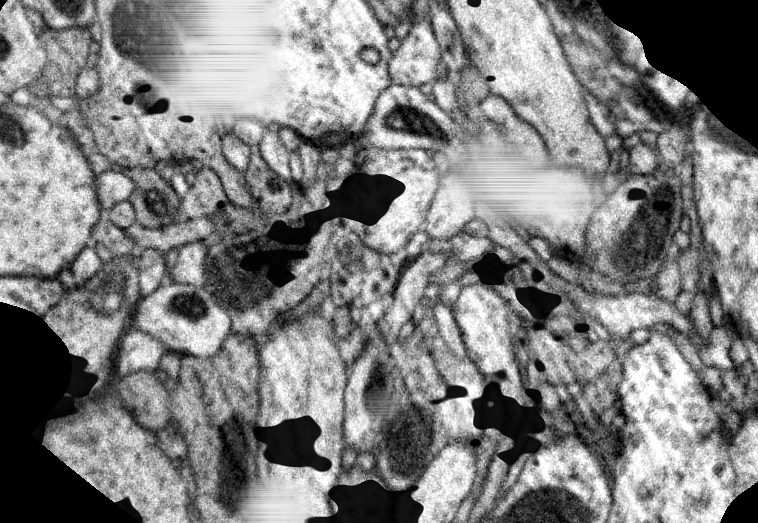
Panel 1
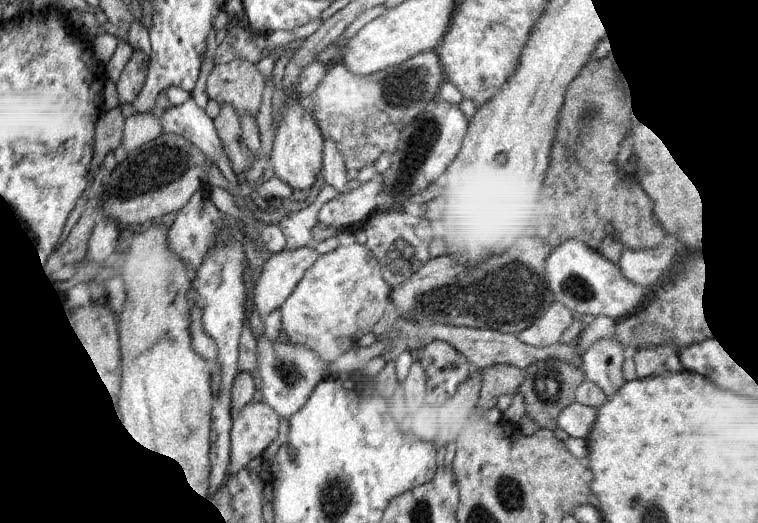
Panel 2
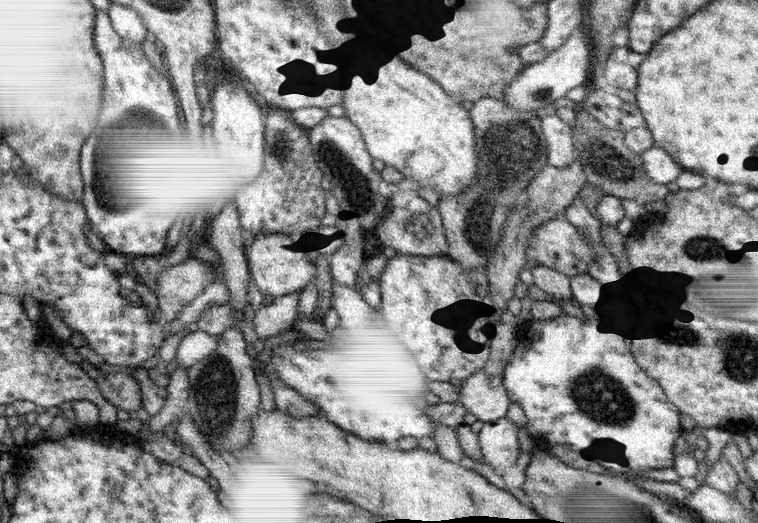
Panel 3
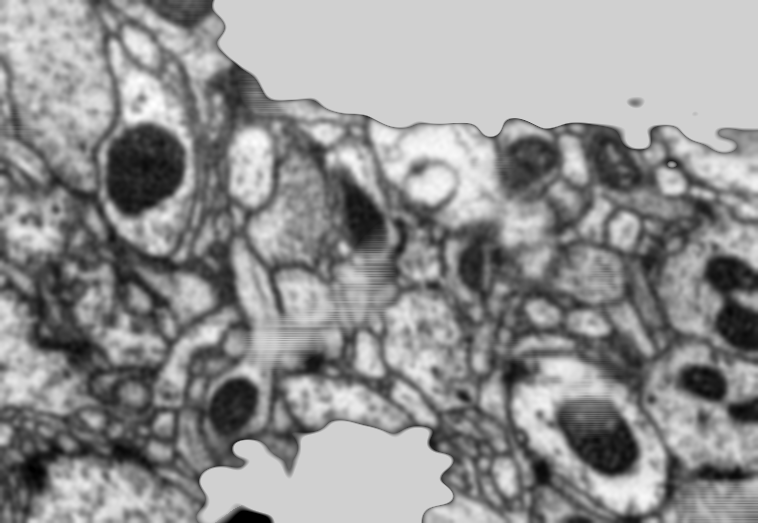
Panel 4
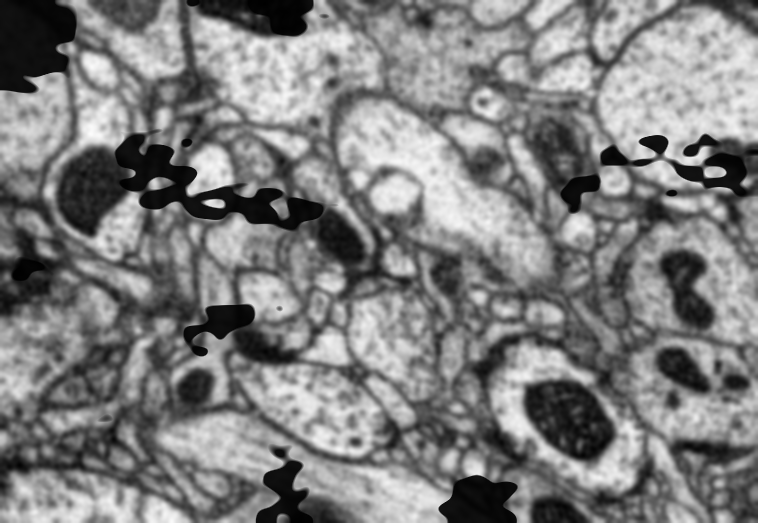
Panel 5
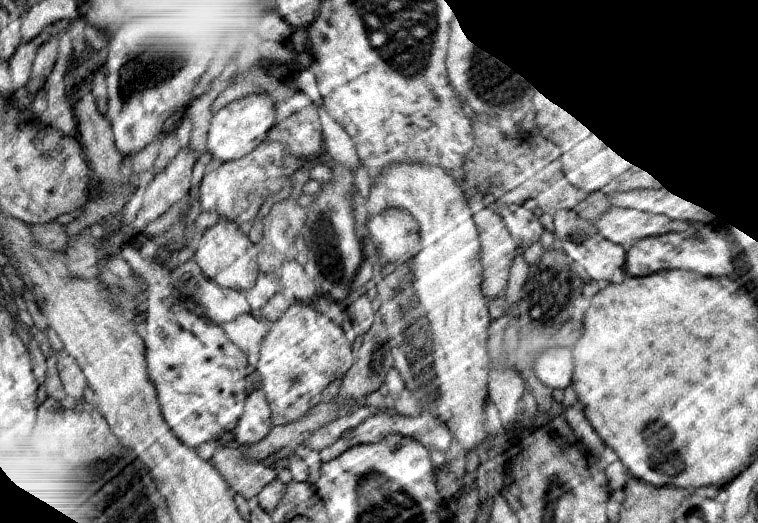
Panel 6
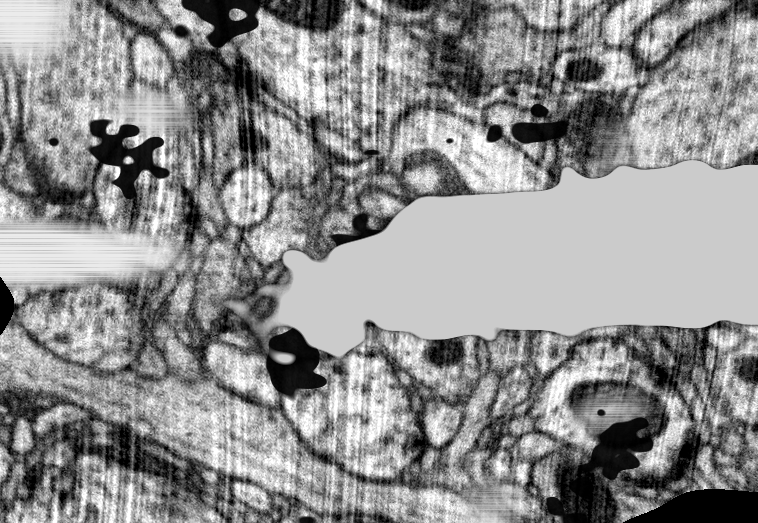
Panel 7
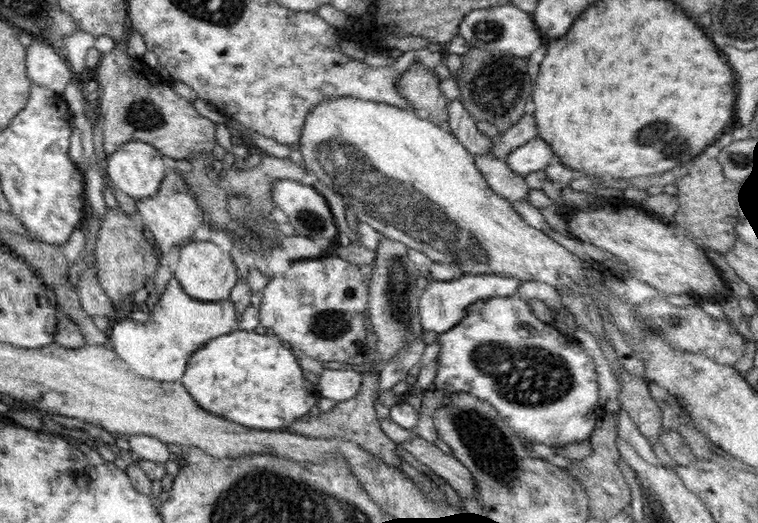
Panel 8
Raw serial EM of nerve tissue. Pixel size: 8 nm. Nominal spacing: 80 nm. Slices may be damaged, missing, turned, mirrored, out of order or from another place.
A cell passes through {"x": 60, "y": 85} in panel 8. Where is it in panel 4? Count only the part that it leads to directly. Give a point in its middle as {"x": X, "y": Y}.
{"x": 146, "y": 51}

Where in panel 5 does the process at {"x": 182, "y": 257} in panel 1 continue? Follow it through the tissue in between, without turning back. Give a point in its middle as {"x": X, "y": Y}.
{"x": 527, "y": 167}

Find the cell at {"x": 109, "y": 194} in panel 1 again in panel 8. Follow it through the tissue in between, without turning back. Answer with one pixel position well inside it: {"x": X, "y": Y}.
{"x": 535, "y": 154}

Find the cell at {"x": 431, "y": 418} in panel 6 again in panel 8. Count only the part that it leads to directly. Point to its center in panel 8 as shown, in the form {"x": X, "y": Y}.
{"x": 443, "y": 305}

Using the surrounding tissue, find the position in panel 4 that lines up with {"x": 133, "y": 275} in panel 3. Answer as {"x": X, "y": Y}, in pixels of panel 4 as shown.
{"x": 141, "y": 276}

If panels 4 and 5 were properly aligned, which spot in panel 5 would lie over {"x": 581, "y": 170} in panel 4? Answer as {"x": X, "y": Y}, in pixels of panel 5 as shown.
{"x": 533, "y": 171}

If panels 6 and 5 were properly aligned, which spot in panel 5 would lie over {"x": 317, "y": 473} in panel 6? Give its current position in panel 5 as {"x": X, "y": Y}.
{"x": 493, "y": 424}

